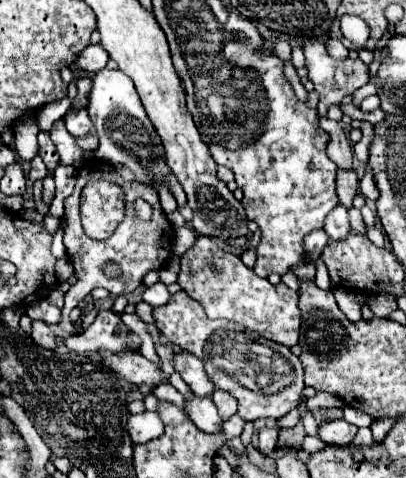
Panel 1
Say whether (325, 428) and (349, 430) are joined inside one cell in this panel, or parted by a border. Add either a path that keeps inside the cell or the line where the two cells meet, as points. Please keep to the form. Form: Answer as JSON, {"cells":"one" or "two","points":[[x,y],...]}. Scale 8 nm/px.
{"cells":"one","points":[[337,428]]}

